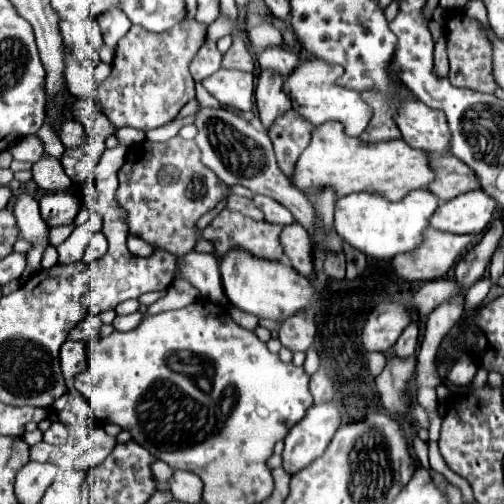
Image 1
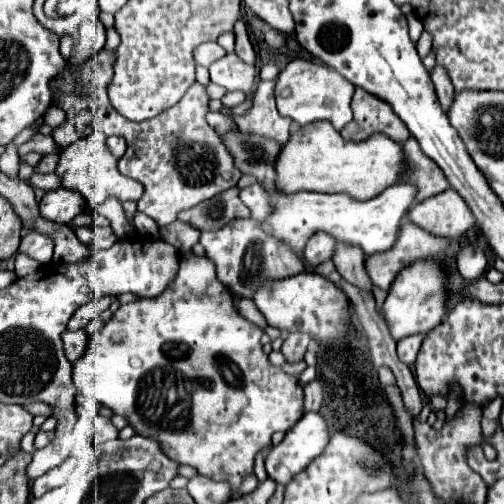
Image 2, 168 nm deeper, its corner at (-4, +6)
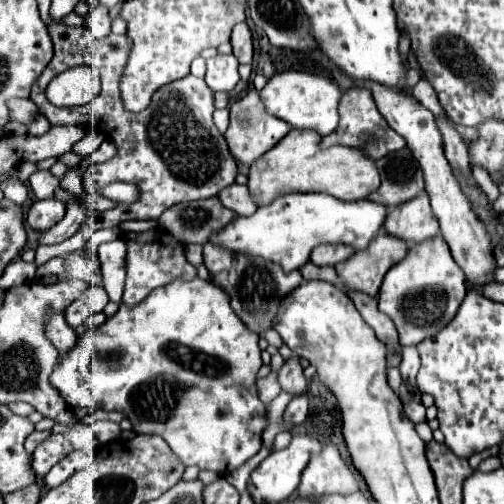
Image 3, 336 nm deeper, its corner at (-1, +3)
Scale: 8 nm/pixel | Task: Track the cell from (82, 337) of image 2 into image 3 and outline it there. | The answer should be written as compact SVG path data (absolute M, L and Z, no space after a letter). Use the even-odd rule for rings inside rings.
M51 315L51 319L45 325L45 331L47 331L47 337L57 347L59 353L73 349L77 343L77 333L65 323L63 315Z

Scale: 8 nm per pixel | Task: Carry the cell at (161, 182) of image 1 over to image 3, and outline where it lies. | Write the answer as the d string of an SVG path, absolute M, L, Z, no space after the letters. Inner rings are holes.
M59 23L47 25L49 35L55 45L55 57L49 63L49 67L43 71L43 75L37 79L31 91L31 101L39 107L39 111L49 119L53 127L57 125L85 125L85 119L93 127L103 131L107 139L111 139L117 145L117 157L101 163L91 165L83 173L83 188L85 193L96 192L97 188L109 181L131 181L139 185L141 197L137 203L119 203L115 209L106 211L91 211L85 219L79 235L67 239L59 245L39 245L35 263L37 267L51 261L53 257L67 255L71 251L83 249L83 245L89 241L91 233L101 228L118 226L119 221L125 219L159 219L161 213L165 213L169 207L185 201L197 201L215 197L221 189L229 187L239 169L229 153L225 137L217 131L211 115L215 111L213 107L213 91L207 87L207 83L199 77L187 75L185 79L179 79L177 83L171 83L169 87L157 91L153 95L151 107L141 111L141 115L131 115L121 107L121 95L119 95L119 77L125 67L125 59L129 55L129 37L127 35L115 35L97 41L85 27L65 27ZM75 65L91 65L99 71L101 77L101 93L85 107L55 107L45 97L45 87L49 79L61 73L61 69L69 69Z

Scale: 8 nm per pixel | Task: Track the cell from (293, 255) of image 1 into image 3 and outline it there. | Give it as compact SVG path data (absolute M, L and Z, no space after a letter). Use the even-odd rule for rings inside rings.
M325 243L325 245L319 245L311 251L311 263L315 263L315 265L337 265L343 259L347 259L349 255L353 255L351 247Z

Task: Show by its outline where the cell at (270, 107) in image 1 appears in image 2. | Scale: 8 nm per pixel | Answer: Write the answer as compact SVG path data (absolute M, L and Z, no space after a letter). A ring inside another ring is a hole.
M274 82L258 84L252 96L252 108L246 114L236 116L236 124L242 132L256 132L256 136L276 140L280 146L288 142L292 120L280 116L276 110Z

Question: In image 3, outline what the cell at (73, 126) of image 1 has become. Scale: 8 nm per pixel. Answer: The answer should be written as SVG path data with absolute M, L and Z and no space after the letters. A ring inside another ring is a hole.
M13 99L13 103L9 103L9 109L11 109L11 115L13 115L13 121L25 123L25 125L35 121L37 115L41 115L37 105L31 99Z

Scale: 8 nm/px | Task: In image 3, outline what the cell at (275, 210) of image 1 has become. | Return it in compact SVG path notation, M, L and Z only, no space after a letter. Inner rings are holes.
M233 183L219 193L219 199L221 199L221 203L225 203L225 207L229 207L231 211L237 211L237 215L243 215L243 217L253 215L257 211L257 205L255 205L247 185Z

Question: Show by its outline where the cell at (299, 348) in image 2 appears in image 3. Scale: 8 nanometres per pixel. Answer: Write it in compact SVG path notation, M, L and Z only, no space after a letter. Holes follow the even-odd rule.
M297 355L285 359L283 367L279 369L279 385L283 391L293 393L293 395L307 393L307 379L303 375L303 367L299 365Z

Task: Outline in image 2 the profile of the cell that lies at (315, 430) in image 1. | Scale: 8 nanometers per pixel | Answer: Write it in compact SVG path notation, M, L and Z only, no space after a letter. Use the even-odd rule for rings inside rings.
M308 412L304 414L294 428L290 428L284 436L284 440L274 446L270 450L270 454L266 456L266 472L268 472L268 478L272 478L276 484L288 484L300 470L304 470L322 450L324 446L328 444L328 426L324 422L324 418L318 414L318 412Z

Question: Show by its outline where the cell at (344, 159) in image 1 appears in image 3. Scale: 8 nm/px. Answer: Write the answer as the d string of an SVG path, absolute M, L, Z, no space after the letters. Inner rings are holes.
M291 129L273 151L249 169L249 191L257 205L271 203L279 193L327 193L343 201L367 199L379 187L375 161L355 147L321 147L321 135L311 129Z

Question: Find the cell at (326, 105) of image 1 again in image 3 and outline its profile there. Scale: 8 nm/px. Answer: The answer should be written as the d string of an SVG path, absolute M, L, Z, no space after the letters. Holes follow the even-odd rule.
M281 71L273 75L261 89L261 99L271 115L285 119L293 129L315 129L321 135L329 135L339 125L339 101L341 89L327 77L307 71Z

